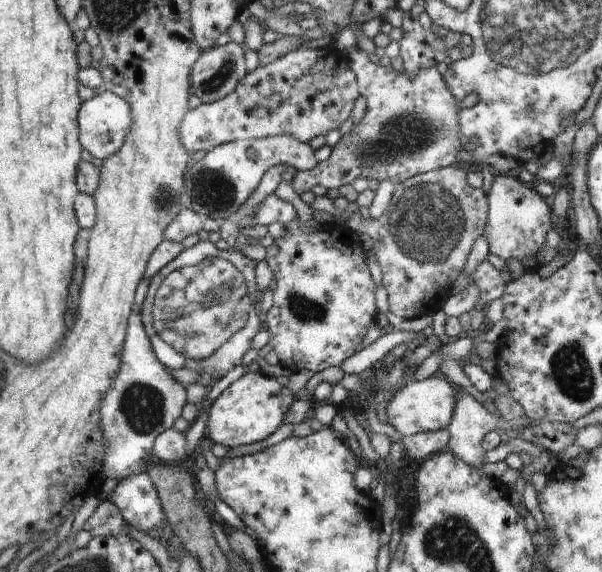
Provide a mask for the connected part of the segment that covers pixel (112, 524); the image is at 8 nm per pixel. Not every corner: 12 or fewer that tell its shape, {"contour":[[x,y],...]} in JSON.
{"contour":[[105,500],[83,529],[92,537],[127,533],[115,504]]}

